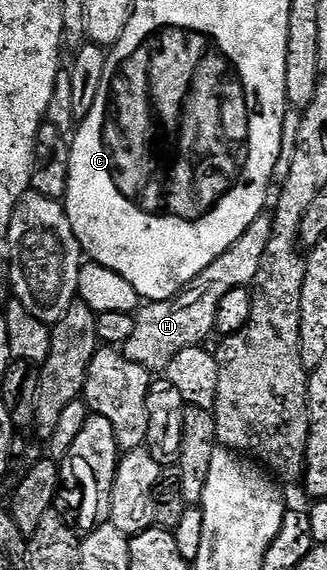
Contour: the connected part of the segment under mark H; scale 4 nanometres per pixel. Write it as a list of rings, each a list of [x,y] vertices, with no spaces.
[[[264,212],[260,216],[256,216],[256,220],[252,220],[248,232],[244,232],[244,236],[240,236],[240,240],[236,240],[236,244],[232,244],[232,248],[228,248],[212,265],[204,268],[204,272],[200,272],[190,281],[189,286],[175,294],[169,302],[146,302],[137,311],[136,332],[132,332],[132,337],[120,348],[126,358],[151,372],[157,372],[157,370],[164,372],[168,368],[168,364],[172,364],[172,356],[176,356],[176,352],[189,346],[205,343],[207,341],[205,338],[209,334],[215,333],[214,321],[216,320],[216,312],[220,308],[220,300],[224,296],[228,296],[228,292],[241,290],[253,283],[256,268],[260,268],[260,259],[264,257],[264,248],[268,244],[268,236],[272,234],[273,223],[273,217],[269,213]]]

